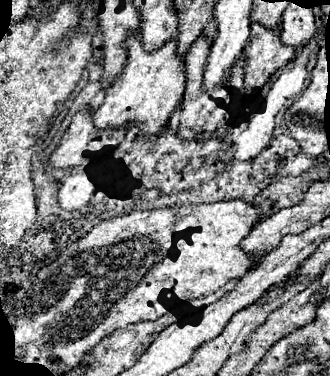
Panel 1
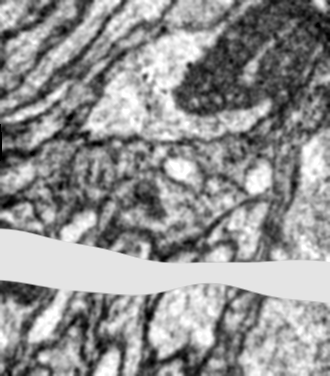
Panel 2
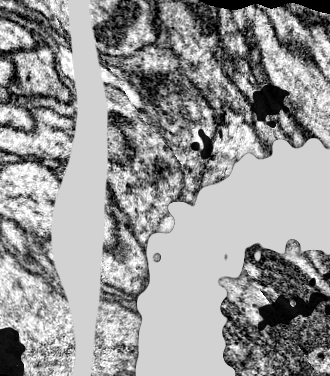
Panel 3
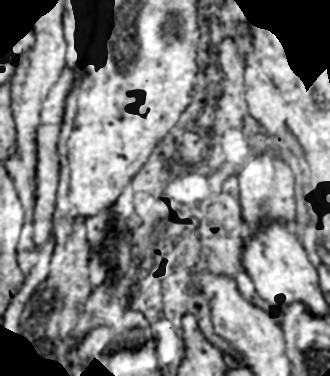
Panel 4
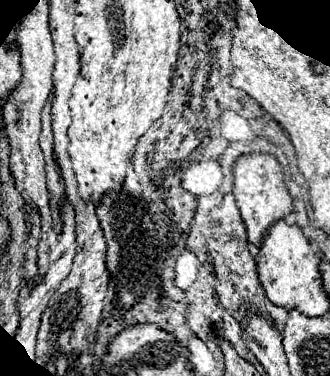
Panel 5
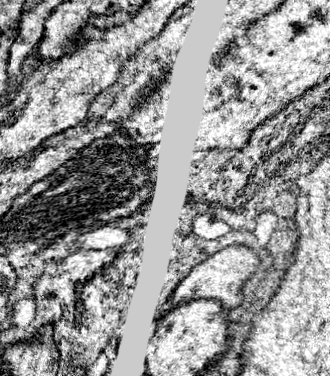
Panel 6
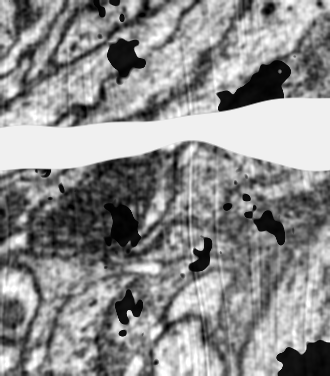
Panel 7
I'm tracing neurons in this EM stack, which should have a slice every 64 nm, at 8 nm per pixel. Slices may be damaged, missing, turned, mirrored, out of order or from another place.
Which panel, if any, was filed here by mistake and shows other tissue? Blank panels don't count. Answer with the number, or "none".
none

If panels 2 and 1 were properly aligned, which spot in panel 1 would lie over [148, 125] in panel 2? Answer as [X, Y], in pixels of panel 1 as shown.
[179, 223]

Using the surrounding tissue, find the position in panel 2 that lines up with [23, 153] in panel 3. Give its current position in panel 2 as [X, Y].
[137, 357]

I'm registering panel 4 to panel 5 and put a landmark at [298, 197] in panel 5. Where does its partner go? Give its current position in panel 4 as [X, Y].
[303, 216]

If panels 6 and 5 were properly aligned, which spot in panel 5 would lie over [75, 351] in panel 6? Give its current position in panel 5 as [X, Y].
[258, 344]

